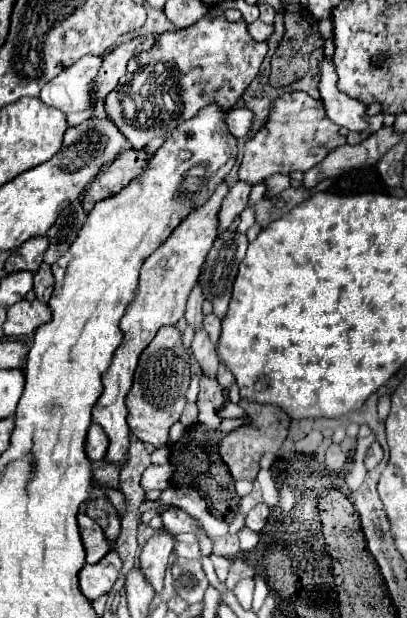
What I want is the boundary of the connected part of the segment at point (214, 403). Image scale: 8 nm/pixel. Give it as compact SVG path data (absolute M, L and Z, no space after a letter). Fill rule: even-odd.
M202 374L200 376L200 394L198 394L198 408L200 408L198 422L204 424L206 428L220 430L224 434L228 434L228 432L244 426L244 422L250 422L248 418L236 418L236 420L220 418L218 410L224 404L226 404L226 400L224 400L224 392L222 392L218 380Z

